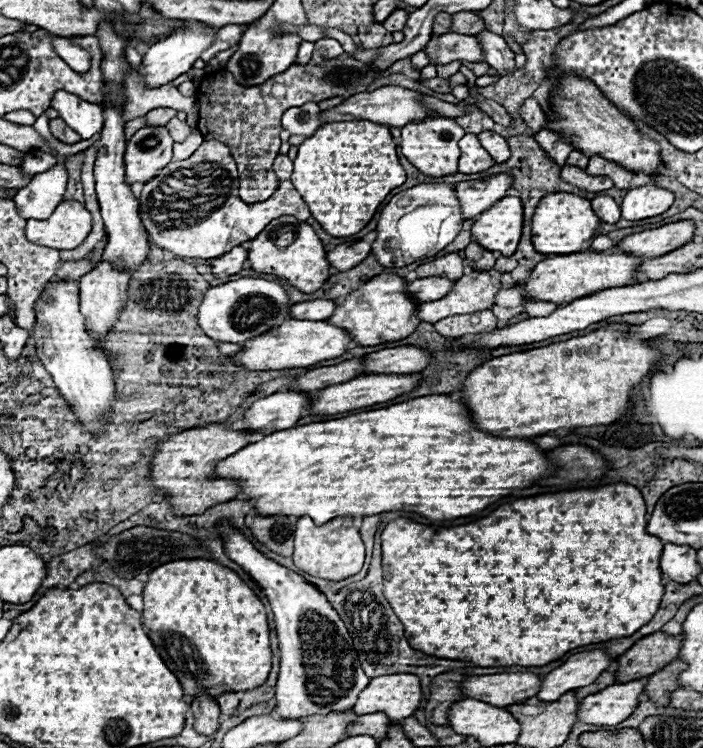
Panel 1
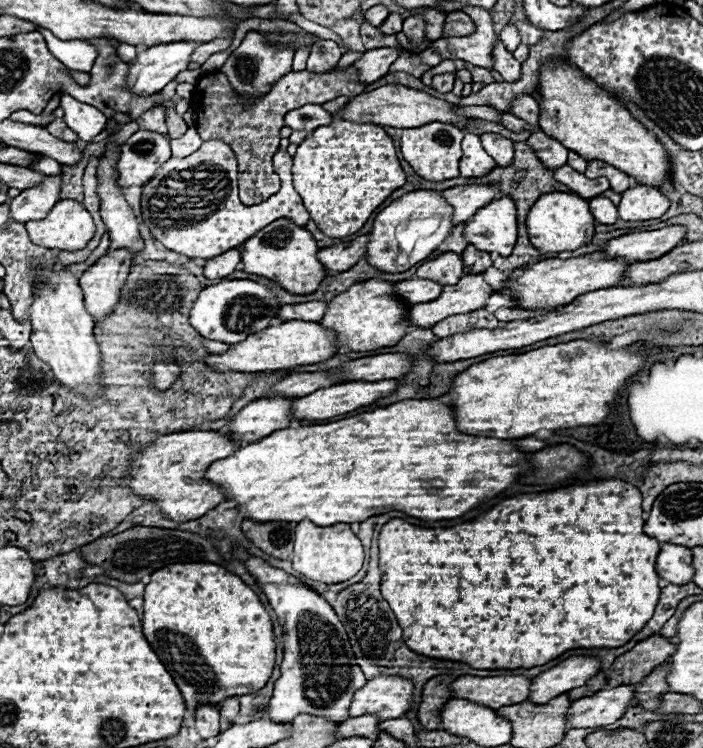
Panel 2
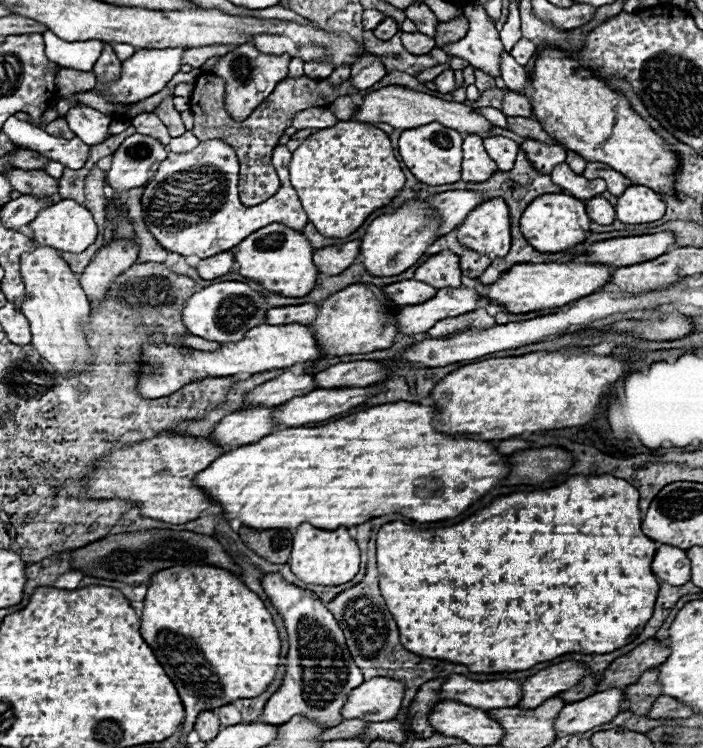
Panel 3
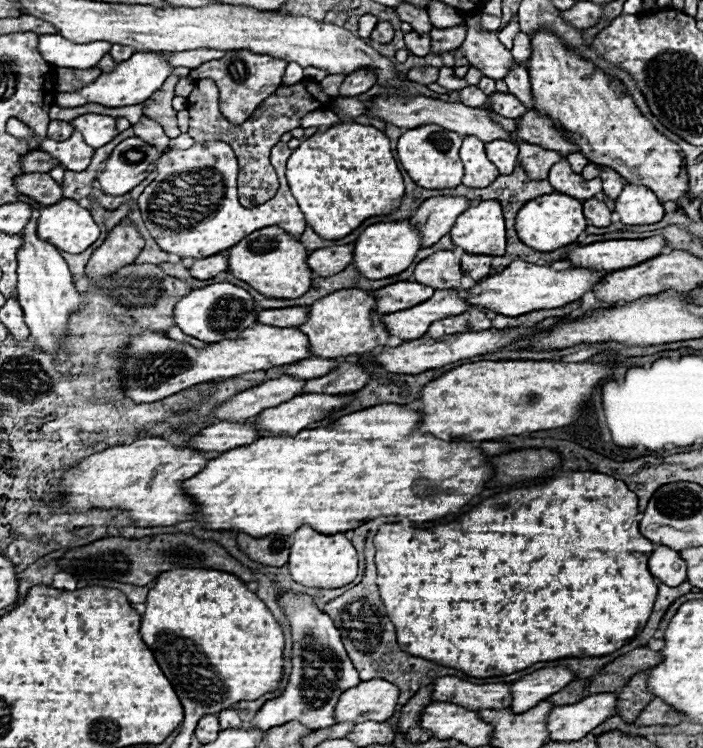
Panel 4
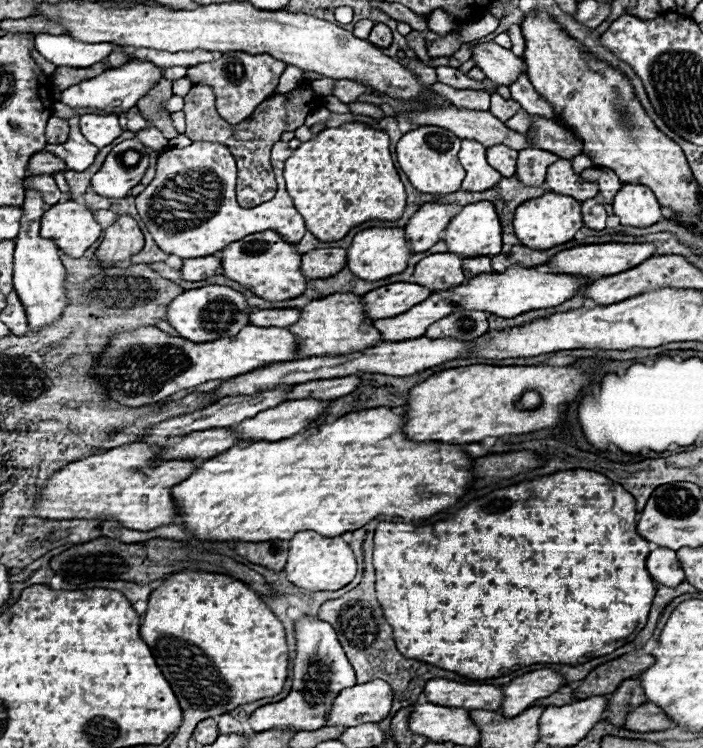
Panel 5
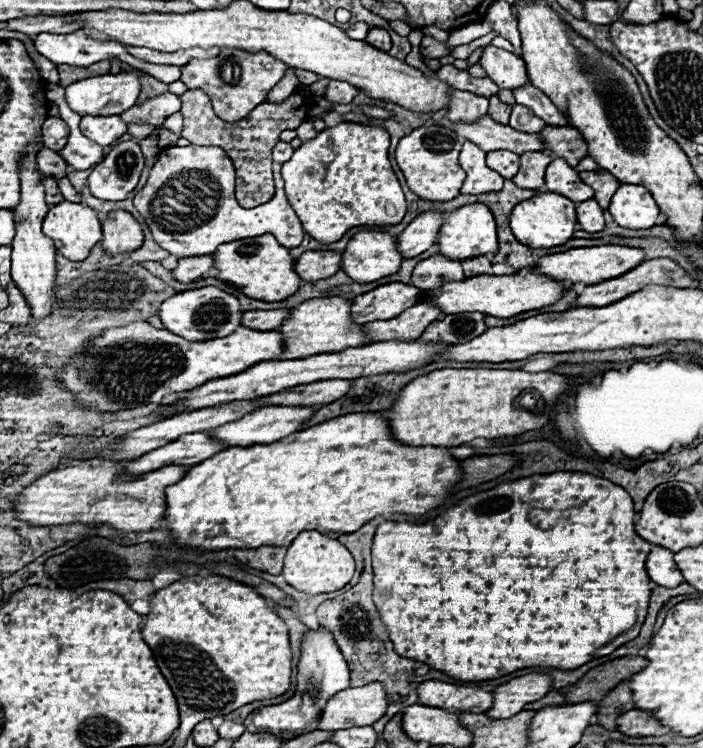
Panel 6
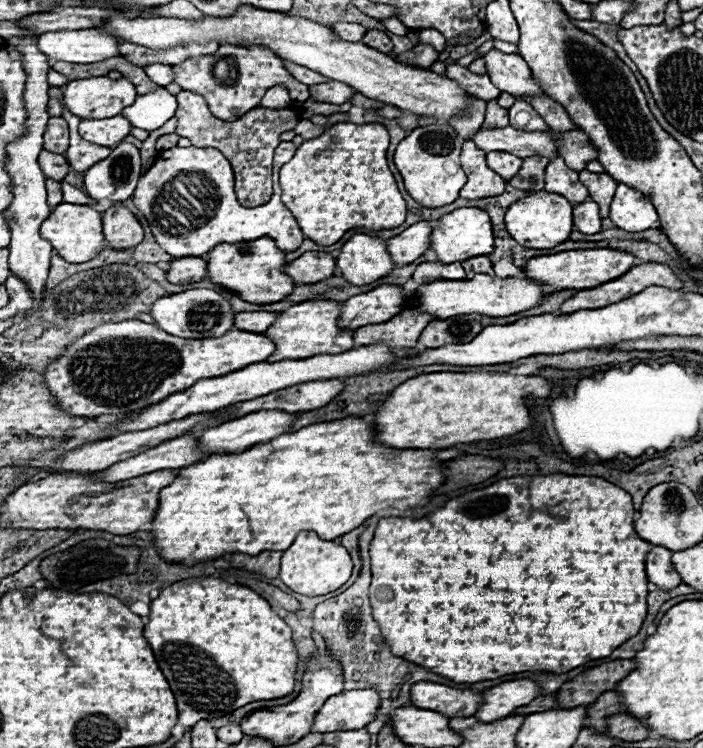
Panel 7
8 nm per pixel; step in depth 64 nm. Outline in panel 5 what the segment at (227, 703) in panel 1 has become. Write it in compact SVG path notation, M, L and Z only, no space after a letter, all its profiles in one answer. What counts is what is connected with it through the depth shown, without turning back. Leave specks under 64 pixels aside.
M230 714L220 716L218 728L220 728L220 732L244 732L244 726L236 718L232 718Z

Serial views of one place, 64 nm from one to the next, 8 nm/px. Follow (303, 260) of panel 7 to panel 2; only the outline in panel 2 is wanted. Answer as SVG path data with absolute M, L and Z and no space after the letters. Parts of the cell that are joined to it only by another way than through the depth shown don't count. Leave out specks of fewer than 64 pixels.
M366 234L366 236L360 236L360 238L352 240L348 246L338 244L338 246L330 246L330 248L322 248L318 252L318 258L328 272L330 270L332 272L346 272L348 268L352 268L354 264L358 264L364 258L368 238L370 236Z

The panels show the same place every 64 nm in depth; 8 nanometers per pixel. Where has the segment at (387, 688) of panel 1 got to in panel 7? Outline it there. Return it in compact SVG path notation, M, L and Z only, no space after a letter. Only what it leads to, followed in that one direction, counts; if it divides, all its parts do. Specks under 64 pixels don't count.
M374 688L346 690L330 696L314 718L312 732L338 732L344 728L368 726L380 708L380 696Z

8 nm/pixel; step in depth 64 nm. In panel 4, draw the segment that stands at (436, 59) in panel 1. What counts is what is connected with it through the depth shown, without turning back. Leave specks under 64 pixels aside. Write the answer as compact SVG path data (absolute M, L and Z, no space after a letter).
M482 14L466 16L468 36L462 46L456 48L456 52L462 52L462 56L468 58L470 66L482 70L484 76L492 80L502 80L508 74L508 68L514 64L512 54L500 44L494 30L484 30L480 26L480 18Z

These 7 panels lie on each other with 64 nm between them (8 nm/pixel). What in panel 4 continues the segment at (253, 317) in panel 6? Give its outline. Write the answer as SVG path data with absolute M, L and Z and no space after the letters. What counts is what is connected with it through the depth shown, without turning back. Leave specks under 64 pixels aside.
M292 306L292 308L270 308L262 310L258 322L268 326L302 326L308 320L308 306Z

